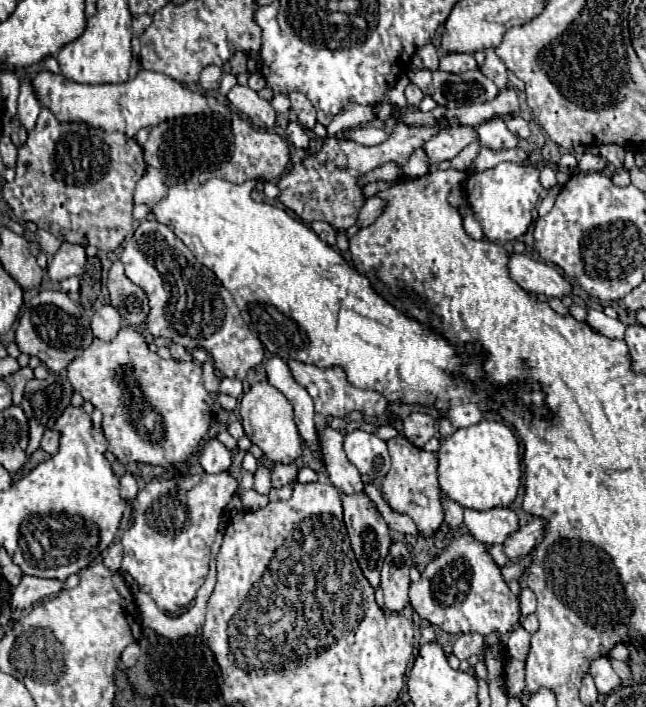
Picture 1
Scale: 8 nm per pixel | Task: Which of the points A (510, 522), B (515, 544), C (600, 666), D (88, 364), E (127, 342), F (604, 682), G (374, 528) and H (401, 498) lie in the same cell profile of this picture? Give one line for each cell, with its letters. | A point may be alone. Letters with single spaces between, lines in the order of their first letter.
A
B
C F
D E
G
H

